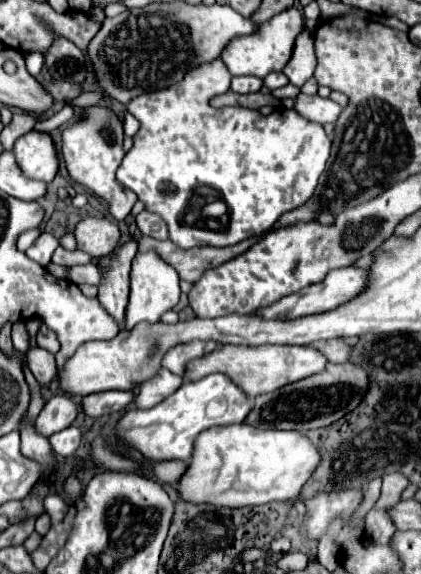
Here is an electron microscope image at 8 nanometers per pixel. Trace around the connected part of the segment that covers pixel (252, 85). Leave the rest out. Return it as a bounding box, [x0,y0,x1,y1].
[231,75,263,93]

